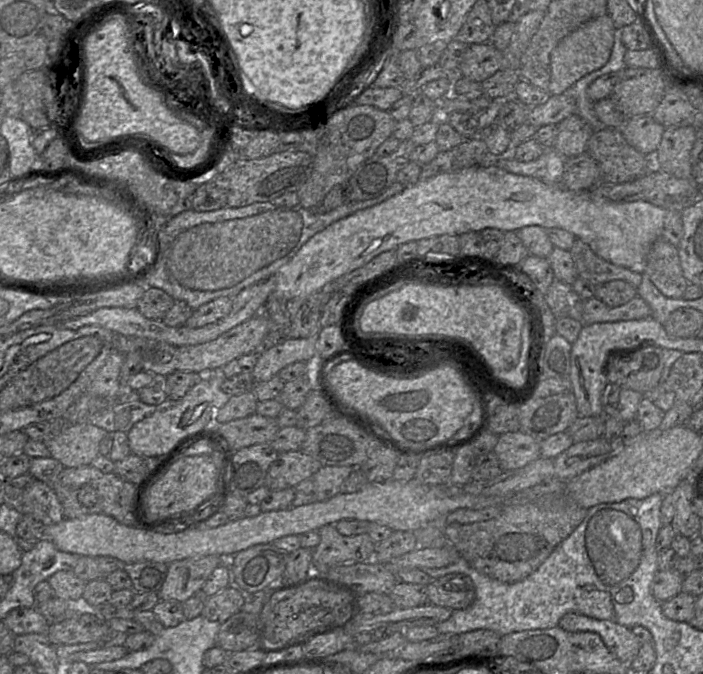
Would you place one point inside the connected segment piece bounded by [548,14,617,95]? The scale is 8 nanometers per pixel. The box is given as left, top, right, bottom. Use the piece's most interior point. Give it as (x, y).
(588, 48)

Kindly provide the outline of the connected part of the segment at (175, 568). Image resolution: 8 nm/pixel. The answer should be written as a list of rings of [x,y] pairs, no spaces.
[[[210,555],[170,563],[167,578],[158,592],[160,601],[184,603],[200,593],[213,571],[227,559],[230,558]]]

